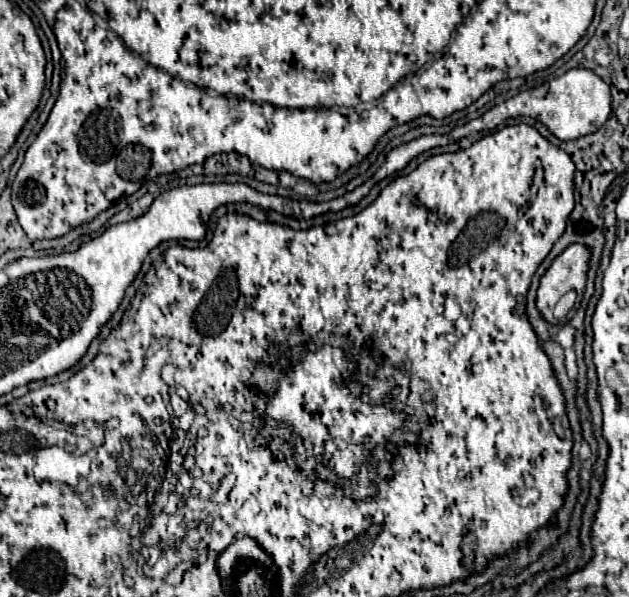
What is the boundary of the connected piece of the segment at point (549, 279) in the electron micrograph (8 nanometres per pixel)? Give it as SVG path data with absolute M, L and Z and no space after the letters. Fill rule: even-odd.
M574 243L562 255L558 255L554 259L554 263L550 265L550 269L542 275L536 305L538 305L540 313L544 315L544 319L550 321L552 325L566 323L578 311L584 289L586 289L586 275L588 275L588 267L590 267L590 257L592 257L592 249L588 245ZM570 289L576 289L576 305L566 315L566 319L558 321L554 317L554 307Z

